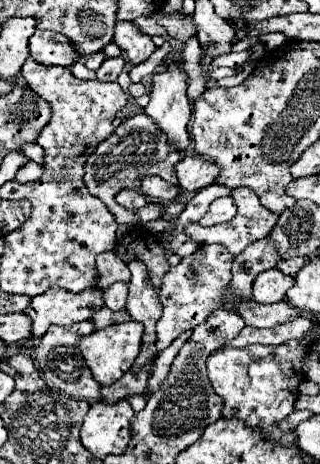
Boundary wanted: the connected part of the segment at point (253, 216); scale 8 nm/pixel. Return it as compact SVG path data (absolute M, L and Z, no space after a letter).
M232 189L232 199L238 207L238 213L236 217L230 221L230 223L224 223L224 225L212 225L212 227L202 227L200 223L190 223L184 233L198 245L208 245L208 243L222 243L228 247L228 251L236 257L238 253L242 253L248 245L260 241L260 239L266 239L266 235L270 235L270 231L274 229L276 221L278 221L278 215L276 213L270 213L266 207L262 207L262 203L258 201L258 197L250 191L250 189Z

